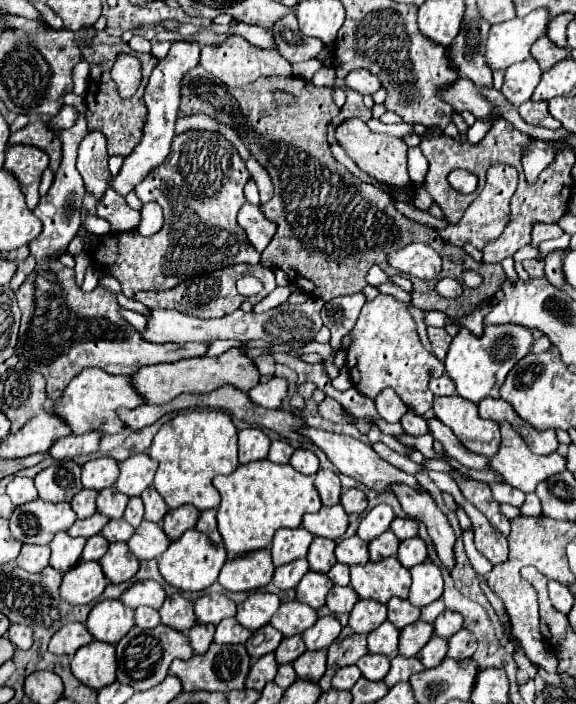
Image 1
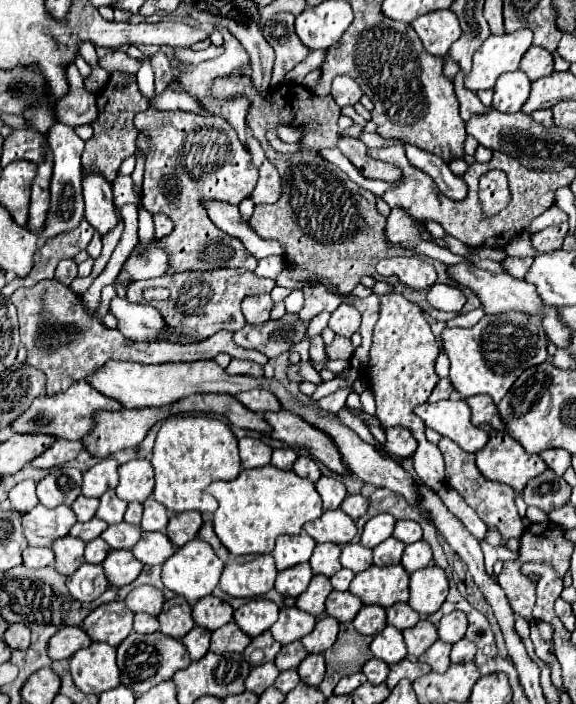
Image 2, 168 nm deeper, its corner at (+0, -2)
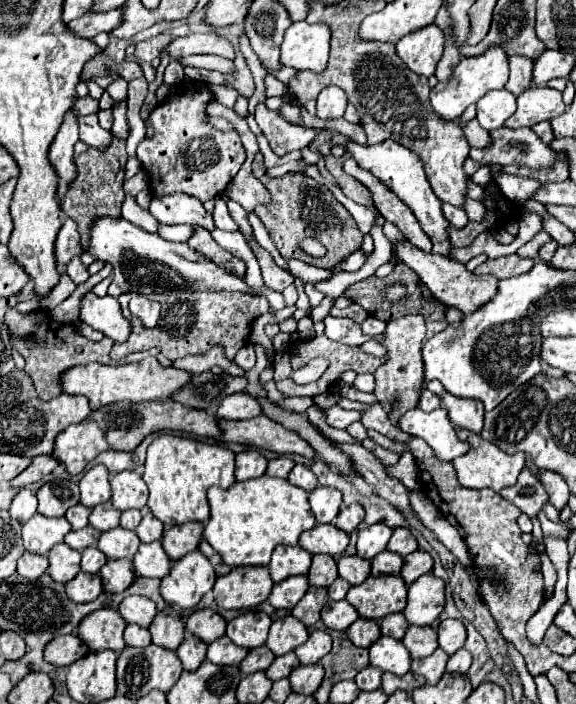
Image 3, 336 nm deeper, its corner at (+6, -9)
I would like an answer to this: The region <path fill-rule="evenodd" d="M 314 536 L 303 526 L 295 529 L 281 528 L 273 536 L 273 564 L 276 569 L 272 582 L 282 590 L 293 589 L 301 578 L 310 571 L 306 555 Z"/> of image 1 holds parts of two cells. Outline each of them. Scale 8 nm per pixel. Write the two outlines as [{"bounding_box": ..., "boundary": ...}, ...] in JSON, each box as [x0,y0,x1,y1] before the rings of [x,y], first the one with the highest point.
[{"bounding_box":[269,526,314,567],"boundary":[[[303,526],[277,530],[269,547],[275,567],[306,558],[313,539],[314,536]]]},{"bounding_box":[272,558,310,590],"boundary":[[[307,558],[296,559],[292,563],[276,567],[272,582],[282,590],[293,589],[301,582],[301,578],[310,571]]]}]

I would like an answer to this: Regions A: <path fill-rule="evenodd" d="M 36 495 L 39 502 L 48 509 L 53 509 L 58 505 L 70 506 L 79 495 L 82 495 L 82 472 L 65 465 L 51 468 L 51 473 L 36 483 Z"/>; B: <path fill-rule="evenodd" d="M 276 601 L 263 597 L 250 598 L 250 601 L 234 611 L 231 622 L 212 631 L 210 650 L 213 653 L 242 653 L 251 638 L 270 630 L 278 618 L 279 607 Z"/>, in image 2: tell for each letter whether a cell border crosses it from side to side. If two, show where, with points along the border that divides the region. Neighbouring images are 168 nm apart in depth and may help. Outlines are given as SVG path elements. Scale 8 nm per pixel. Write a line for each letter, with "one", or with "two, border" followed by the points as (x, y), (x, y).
A: one
B: two, border (232, 619), (241, 629), (251, 637)

